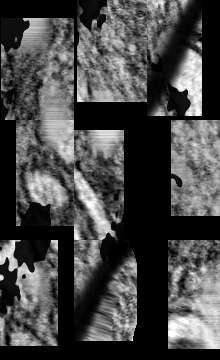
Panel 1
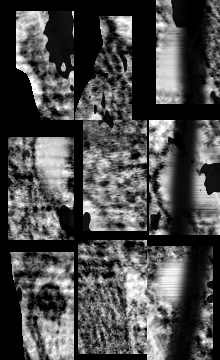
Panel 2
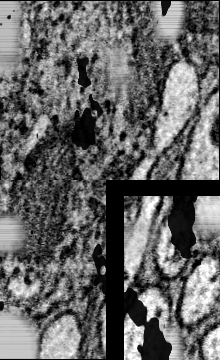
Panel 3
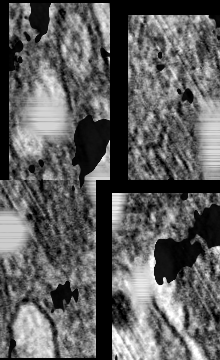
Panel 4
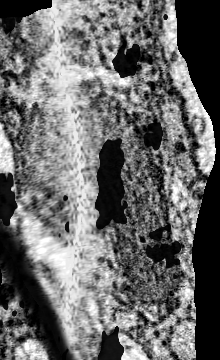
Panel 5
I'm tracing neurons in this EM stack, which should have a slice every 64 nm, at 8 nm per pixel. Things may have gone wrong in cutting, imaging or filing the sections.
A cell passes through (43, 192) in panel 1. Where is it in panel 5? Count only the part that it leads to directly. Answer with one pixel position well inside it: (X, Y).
(32, 358)

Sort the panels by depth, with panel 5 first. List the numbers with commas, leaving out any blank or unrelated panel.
5, 2, 4, 3, 1

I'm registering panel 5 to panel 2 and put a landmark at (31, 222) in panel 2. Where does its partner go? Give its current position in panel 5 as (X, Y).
(158, 104)

